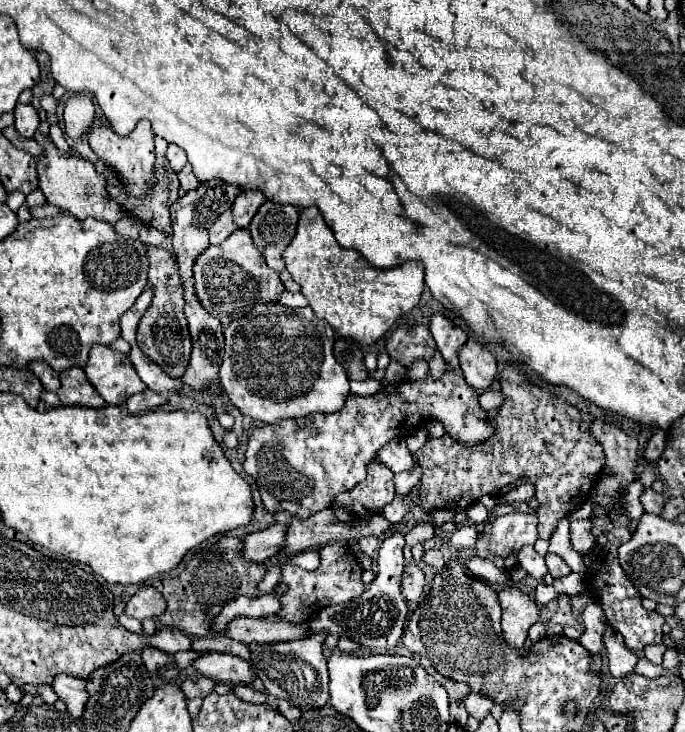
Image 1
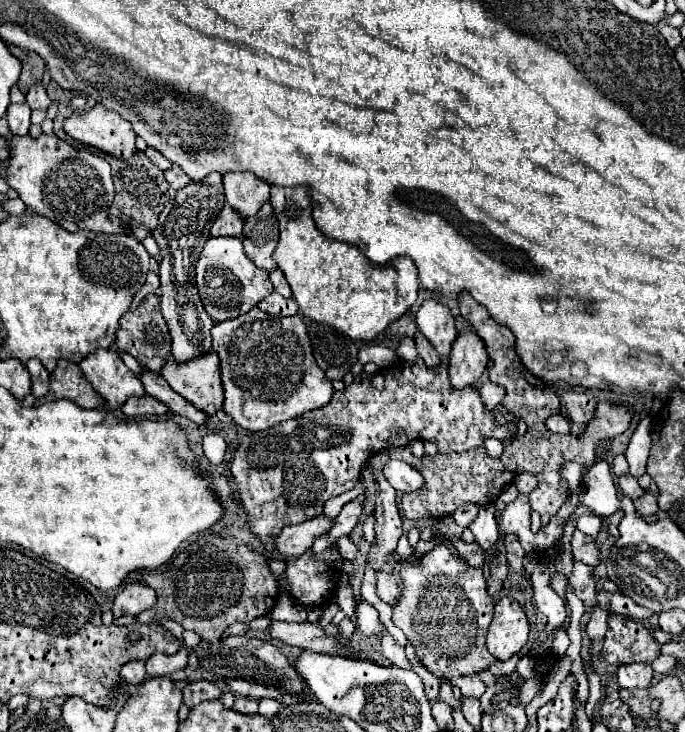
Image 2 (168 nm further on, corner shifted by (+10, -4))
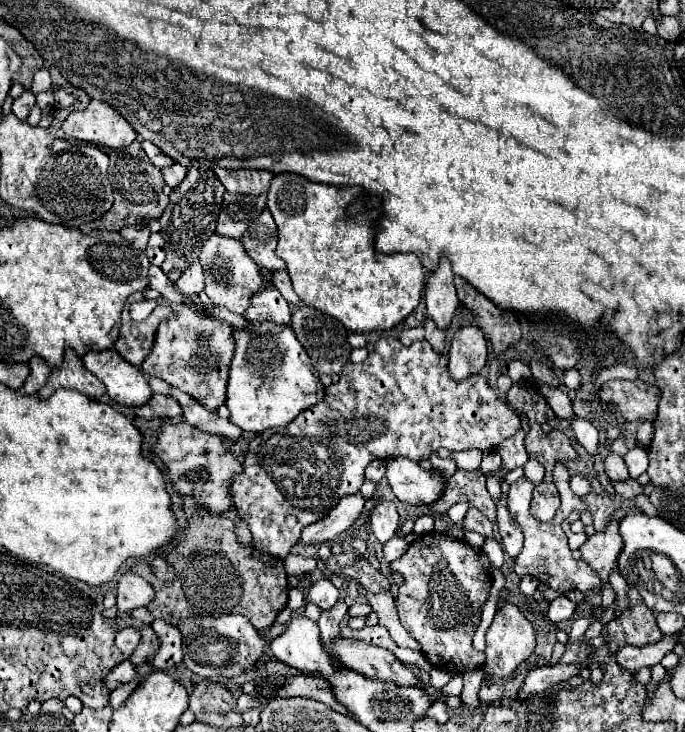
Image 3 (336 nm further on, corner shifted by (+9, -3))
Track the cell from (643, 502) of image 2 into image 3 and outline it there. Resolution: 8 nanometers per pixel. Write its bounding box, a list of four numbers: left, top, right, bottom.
[613,479,643,501]

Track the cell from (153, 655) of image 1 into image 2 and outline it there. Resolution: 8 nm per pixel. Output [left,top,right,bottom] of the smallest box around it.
[120,660,146,684]

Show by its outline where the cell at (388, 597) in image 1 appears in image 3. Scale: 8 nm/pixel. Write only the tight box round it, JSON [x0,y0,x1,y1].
[369,501,399,541]

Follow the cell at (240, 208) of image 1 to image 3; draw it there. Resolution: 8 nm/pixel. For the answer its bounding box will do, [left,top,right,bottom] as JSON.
[213,167,273,195]

